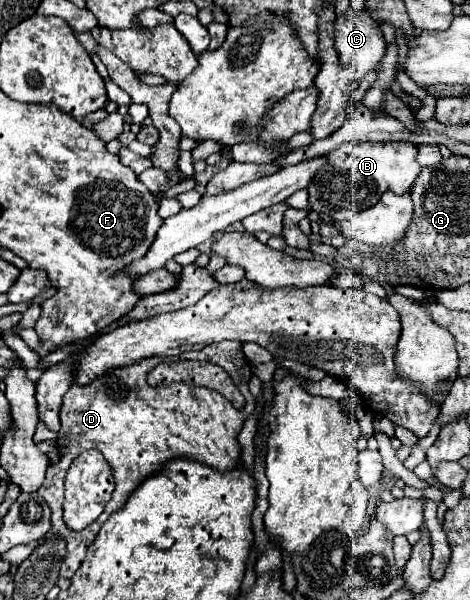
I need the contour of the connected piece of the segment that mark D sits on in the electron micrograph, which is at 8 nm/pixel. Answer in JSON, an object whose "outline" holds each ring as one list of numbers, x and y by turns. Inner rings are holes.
{"outline":[[226,341,226,343,212,343,210,347,204,347,196,351,196,355,186,355,184,359,210,359,212,363,228,369,230,375,244,375,244,397,246,405,244,409,236,409,224,395,210,387,200,387,200,393,190,387,188,397,178,397,172,391,178,391,176,387,182,383,174,383,170,387,150,387,146,383,148,373,148,359,142,359,138,363,132,363,130,367,118,367,118,371,110,371,110,375,102,375,102,379,94,379,94,383,86,383,86,387,78,387,78,383,72,383,72,387,64,395,64,403,60,409,60,421,62,427,58,431,58,451,60,461,56,465,50,465,47,469,44,485,38,489,38,493,46,499,46,503,52,509,52,529,50,533,60,533,68,543,68,553,60,567,60,577,72,577,80,563,84,561,86,549,96,539,100,527,108,519,110,513,114,513,118,507,126,503,130,493,154,471,162,467,164,461,172,457,190,457,194,461,202,461,210,467,216,467,220,471,234,469,240,459,240,445,236,441,246,417,252,413,254,405,250,401,254,399,248,391,248,379,252,375,252,365,248,371,248,359,242,351,242,343],[88,447,94,447,104,453,106,461,114,469,116,489,112,493,112,499,108,501,104,513,96,519,96,523,88,525,82,531,64,531,64,519,62,519,62,501,64,501,64,475,70,467,72,459,78,455,78,451,84,451]]}

